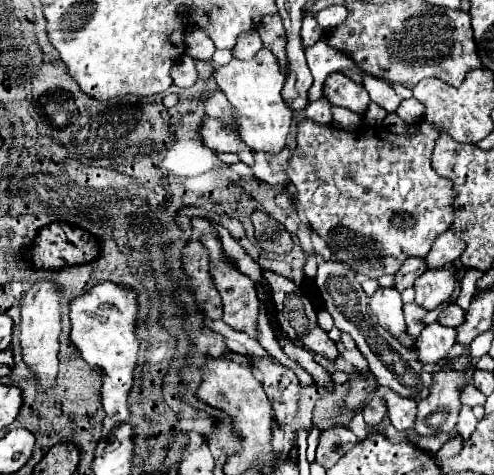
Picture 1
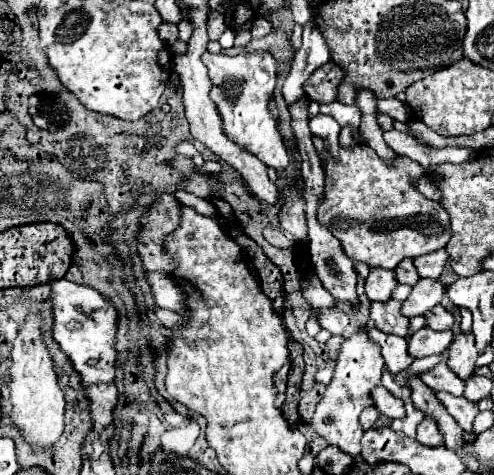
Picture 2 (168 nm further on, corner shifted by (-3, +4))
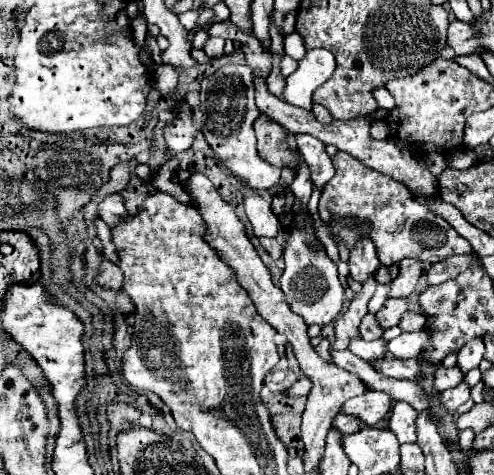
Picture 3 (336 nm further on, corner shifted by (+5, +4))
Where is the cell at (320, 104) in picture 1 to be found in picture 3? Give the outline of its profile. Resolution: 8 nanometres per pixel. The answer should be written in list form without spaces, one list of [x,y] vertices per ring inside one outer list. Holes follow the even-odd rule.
[[[308,133],[296,135],[296,141],[298,141],[302,157],[306,159],[308,167],[312,171],[314,185],[324,187],[334,175],[334,165],[332,165],[332,159],[326,153],[326,145],[320,139],[316,139]]]

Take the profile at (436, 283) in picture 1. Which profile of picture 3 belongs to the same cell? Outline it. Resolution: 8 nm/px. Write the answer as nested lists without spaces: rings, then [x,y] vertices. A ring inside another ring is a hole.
[[[394,297],[394,299],[388,299],[382,309],[376,313],[376,319],[380,319],[380,325],[384,329],[392,327],[392,325],[398,325],[400,317],[408,311],[408,297]]]

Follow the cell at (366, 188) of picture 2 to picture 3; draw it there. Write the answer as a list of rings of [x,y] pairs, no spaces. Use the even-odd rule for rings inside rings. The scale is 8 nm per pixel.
[[[338,151],[332,157],[332,163],[336,175],[322,189],[318,215],[336,243],[354,249],[360,239],[368,237],[376,245],[382,265],[394,265],[406,257],[432,265],[452,255],[472,253],[470,243],[444,219],[432,215],[432,211],[428,211],[404,183],[366,167],[346,151]]]

